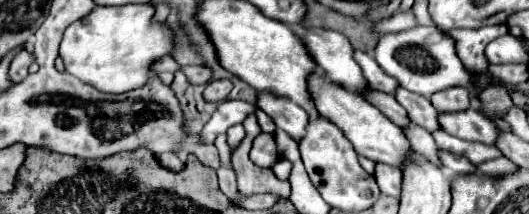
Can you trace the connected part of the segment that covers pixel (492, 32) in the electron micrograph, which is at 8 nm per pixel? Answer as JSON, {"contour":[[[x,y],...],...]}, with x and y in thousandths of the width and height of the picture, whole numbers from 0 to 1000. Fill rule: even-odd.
{"contour":[[[930,117],[930,126],[907,126],[907,136],[858,136],[847,164],[854,164],[866,201],[862,238],[870,257],[870,276],[877,285],[877,304],[896,332],[896,341],[911,341],[922,313],[922,285],[915,266],[915,220],[945,173],[960,154],[960,117]]]}

